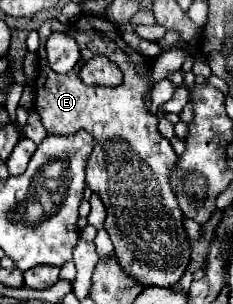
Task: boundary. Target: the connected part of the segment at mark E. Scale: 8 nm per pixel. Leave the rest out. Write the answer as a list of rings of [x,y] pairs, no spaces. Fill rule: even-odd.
[[[82,16],[76,26],[68,28],[80,48],[80,60],[76,68],[66,74],[50,72],[46,68],[46,52],[42,50],[38,54],[44,72],[40,72],[36,80],[36,110],[48,134],[74,134],[78,130],[92,134],[96,142],[86,168],[86,184],[106,206],[108,216],[104,220],[104,230],[114,244],[114,258],[120,268],[144,288],[172,288],[186,272],[192,252],[184,230],[184,214],[170,186],[170,174],[178,170],[180,158],[158,132],[158,116],[144,108],[150,66],[126,46],[122,36],[116,32],[108,36],[100,32],[98,26],[100,22],[96,16]],[[112,46],[134,56],[134,62],[124,70],[124,82],[116,88],[86,86],[78,78],[80,66],[94,54],[100,54],[102,48]]]

